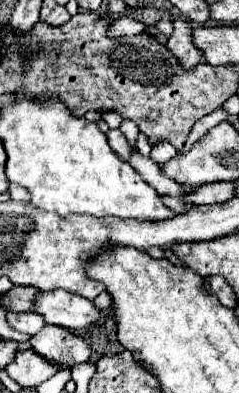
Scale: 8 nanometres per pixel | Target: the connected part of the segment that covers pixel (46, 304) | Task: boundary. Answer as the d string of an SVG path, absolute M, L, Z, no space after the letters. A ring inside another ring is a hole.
M64 289L40 291L34 299L32 313L42 315L48 325L64 329L84 329L100 317L100 311L94 309L92 301Z

